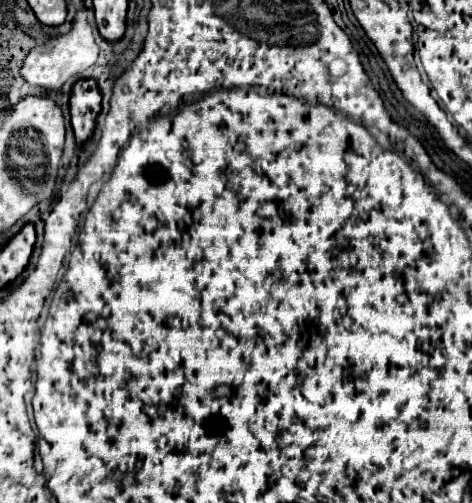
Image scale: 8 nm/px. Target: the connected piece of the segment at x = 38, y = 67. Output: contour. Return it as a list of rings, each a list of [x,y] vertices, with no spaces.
[[[72,28],[68,34],[62,34],[42,46],[32,48],[20,72],[24,80],[32,86],[40,86],[44,90],[60,90],[64,82],[68,82],[72,76],[78,76],[90,66],[94,66],[96,58],[98,58],[98,46],[94,42],[92,28]]]

